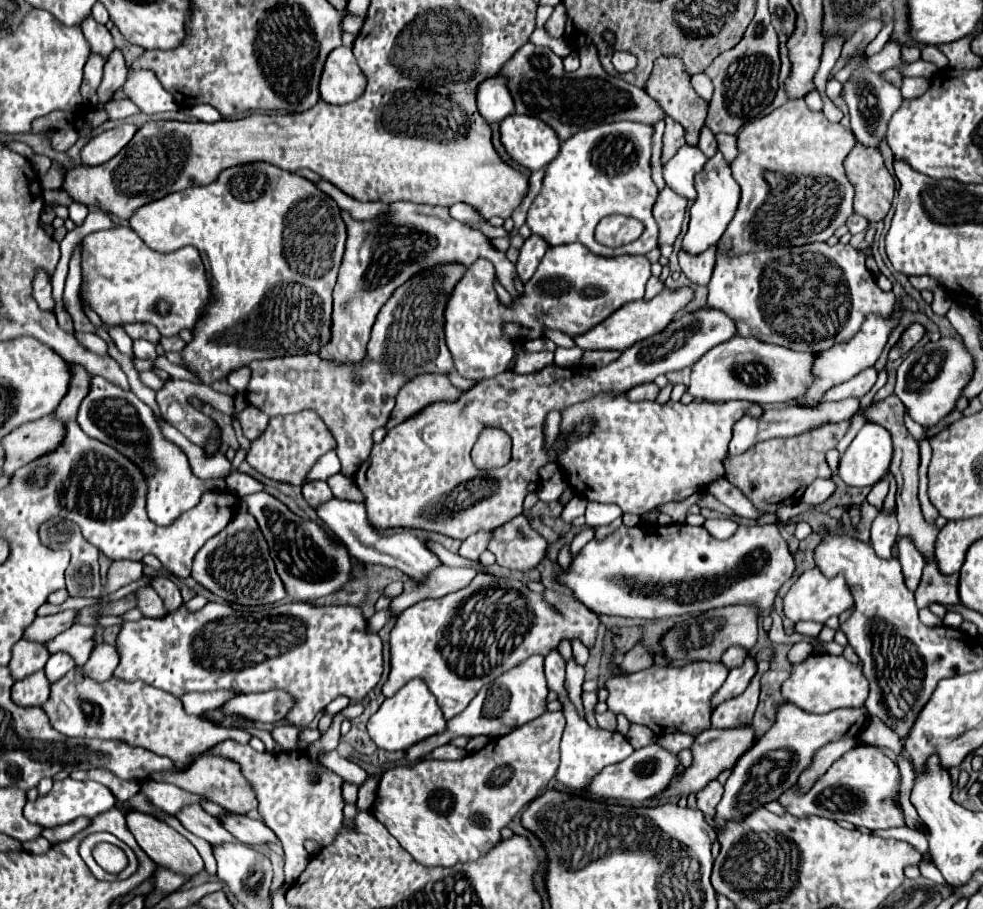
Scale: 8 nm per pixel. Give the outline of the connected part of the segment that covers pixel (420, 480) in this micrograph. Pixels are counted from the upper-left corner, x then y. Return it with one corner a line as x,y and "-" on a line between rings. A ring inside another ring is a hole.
701,309
671,321
671,325
665,331
625,349
617,361
601,369
585,367
585,375
573,375
571,371
561,369
557,365
545,367
531,375
504,371
493,378
479,381
457,403
429,405
427,409
419,411
411,419
387,431
385,439
373,445
369,459
361,465
361,469
355,475
355,483
359,491
365,495
367,517
371,521
371,527
377,531
385,531
393,527
425,529
425,531
435,531
463,541
471,533
477,533
479,529
493,529
507,523
509,519
523,513
525,495
537,489
539,467
551,461
557,461
559,449
565,447
561,439
555,439
555,443
549,449
545,449
543,427
549,411
561,413
563,409
567,409
567,405
577,405
579,401
587,401
587,397
595,397
595,393
607,393
607,389
615,389
615,393
627,393
631,387
651,383
659,375
665,375
669,371
677,371
683,367
691,367
695,361
699,361
699,357
703,357
703,353
707,353
707,349
713,349
715,345
729,341
733,335
735,335
735,323
725,313
719,313
717,309
-
487,425
499,427
511,435
513,455
511,455
511,461
501,469
479,471
477,467
473,467
469,453
473,443
477,441
477,435

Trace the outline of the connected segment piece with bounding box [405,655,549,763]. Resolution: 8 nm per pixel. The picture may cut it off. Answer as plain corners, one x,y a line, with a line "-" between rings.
531,655
527,657
527,661
521,661
521,665
515,665
515,669
509,669
507,673
499,675
491,685
483,685
483,689
473,697
473,701
469,703
469,707
453,717
447,725
447,731
429,737
427,741
421,741
419,745
413,745
405,759
409,763
415,763
427,755
431,755
431,751
439,745
449,743
451,739
459,737
459,735
467,735
467,737
477,737
477,735
503,735
513,731
519,725
525,725
529,721
533,721
535,717
539,717
545,711
545,697
547,697
549,689
545,683
545,675
543,675
543,655

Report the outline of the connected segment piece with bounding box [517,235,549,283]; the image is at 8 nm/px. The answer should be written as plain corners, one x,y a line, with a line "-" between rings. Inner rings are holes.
531,235
529,239
525,239
523,247
519,249
519,261
517,261
517,273
519,273
523,283
535,273
535,269
537,269
541,257
545,255
547,247
549,245
537,235

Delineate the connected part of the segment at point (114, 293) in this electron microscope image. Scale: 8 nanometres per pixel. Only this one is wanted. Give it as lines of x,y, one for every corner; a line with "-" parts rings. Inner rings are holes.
113,227
107,231
89,233
81,241
81,273
83,283
79,287
79,303
81,307
89,305
101,317
105,327
143,321
155,325
161,335
171,337
177,335
183,327
193,329
195,319
199,317
203,305
209,299
205,267
195,247
181,247
179,251
163,255
149,249
131,227

